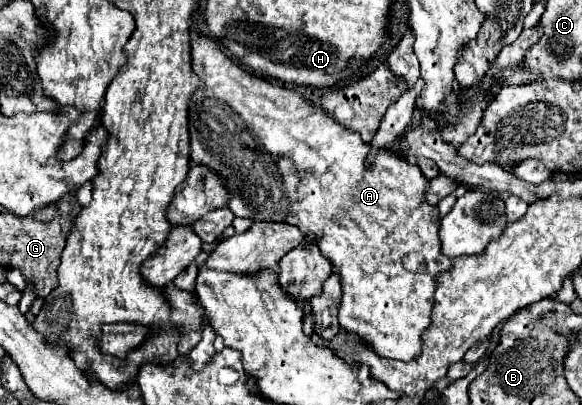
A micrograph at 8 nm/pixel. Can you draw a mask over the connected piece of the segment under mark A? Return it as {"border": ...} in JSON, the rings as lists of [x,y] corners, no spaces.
{"border":[[[196,37],[190,43],[190,49],[192,49],[192,69],[196,71],[198,77],[202,77],[202,85],[198,87],[198,91],[194,91],[194,95],[190,99],[190,159],[198,165],[208,167],[216,175],[220,175],[220,179],[224,181],[224,185],[228,187],[228,193],[230,193],[228,209],[236,217],[250,219],[250,221],[290,223],[290,225],[296,225],[303,234],[314,232],[316,241],[318,241],[318,249],[322,251],[322,255],[326,259],[330,259],[332,267],[336,267],[338,275],[340,275],[342,305],[340,305],[340,311],[338,311],[338,323],[340,323],[342,329],[358,333],[382,357],[390,357],[390,359],[398,359],[398,361],[410,361],[410,359],[418,357],[420,351],[422,351],[420,335],[430,325],[430,313],[432,313],[434,289],[436,289],[436,275],[440,275],[442,271],[446,271],[452,265],[452,259],[448,259],[440,253],[440,237],[438,237],[438,225],[440,223],[436,221],[438,207],[428,205],[426,199],[424,199],[424,191],[428,187],[428,181],[424,179],[422,171],[416,165],[412,165],[410,161],[406,161],[402,155],[396,155],[394,151],[388,151],[388,149],[382,149],[376,155],[376,159],[372,163],[368,163],[366,157],[368,157],[370,145],[362,141],[360,133],[348,131],[346,127],[336,123],[326,111],[322,111],[322,107],[314,105],[312,101],[302,97],[298,91],[284,89],[280,85],[274,85],[274,83],[270,83],[262,77],[256,77],[256,75],[244,71],[234,61],[230,61],[230,57],[226,57],[226,53],[218,47],[218,43],[210,41],[208,37]]]}

